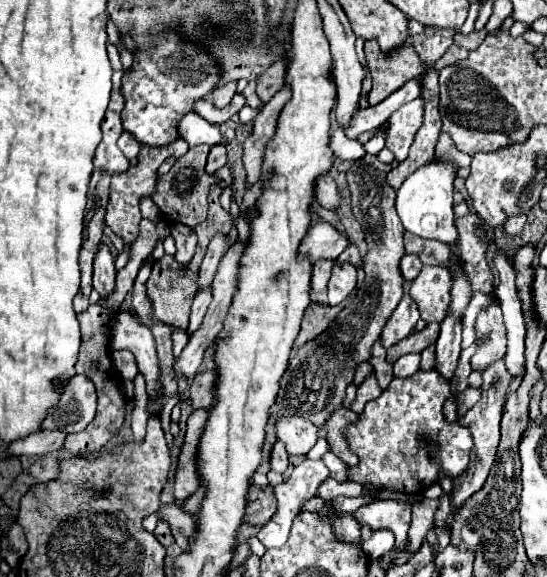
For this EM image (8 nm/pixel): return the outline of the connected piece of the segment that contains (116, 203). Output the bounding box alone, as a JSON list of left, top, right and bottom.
[106,138,188,244]

